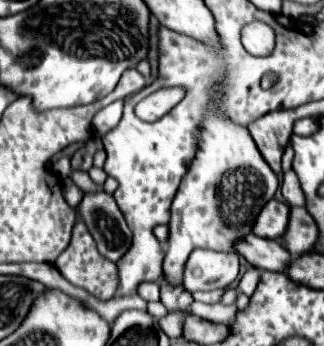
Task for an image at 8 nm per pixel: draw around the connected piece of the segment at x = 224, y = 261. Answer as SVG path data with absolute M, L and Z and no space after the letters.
M197 248L183 270L183 286L189 292L227 288L239 274L239 256Z

